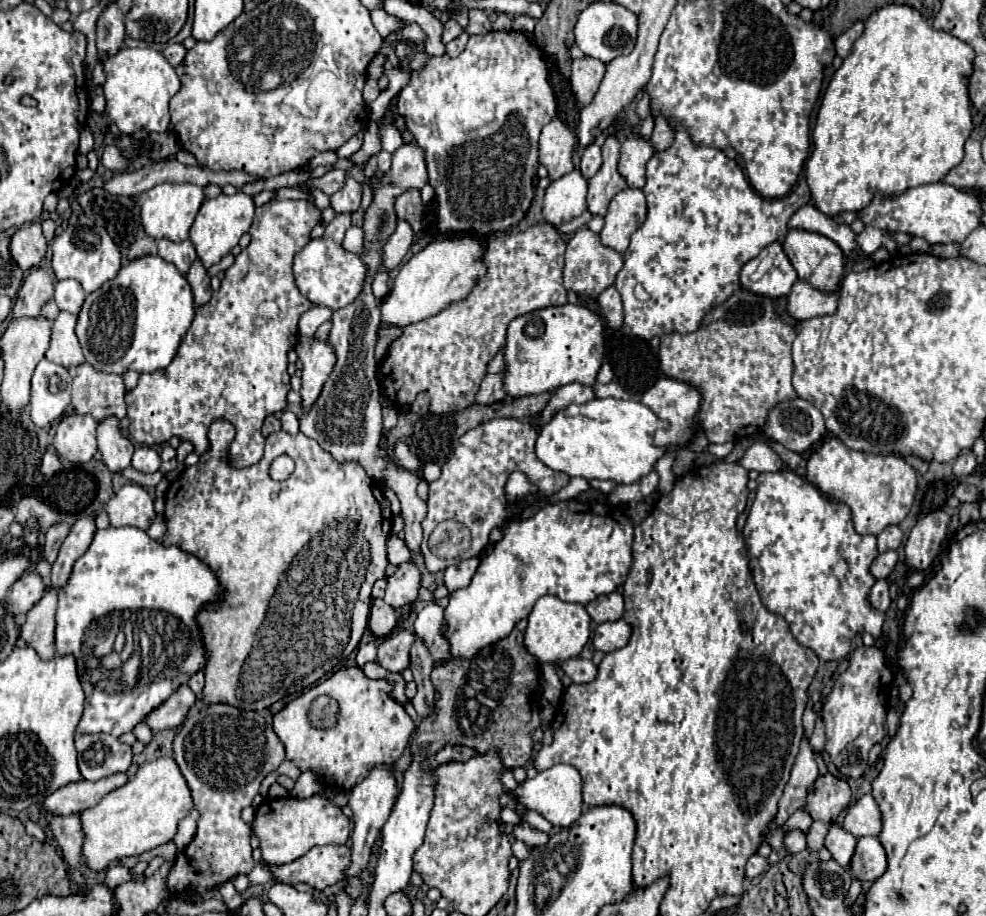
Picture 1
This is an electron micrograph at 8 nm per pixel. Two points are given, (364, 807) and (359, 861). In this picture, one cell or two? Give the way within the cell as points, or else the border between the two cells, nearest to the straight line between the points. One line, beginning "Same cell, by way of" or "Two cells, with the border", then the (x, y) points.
Same cell, by way of (361, 834)

